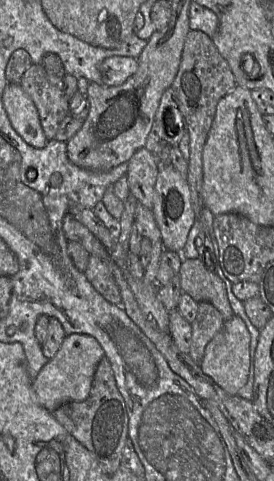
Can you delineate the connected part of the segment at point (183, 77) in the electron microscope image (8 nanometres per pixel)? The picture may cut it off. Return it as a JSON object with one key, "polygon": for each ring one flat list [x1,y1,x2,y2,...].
{"polygon":[[200,30,188,32,182,50,178,72,172,83,180,102,180,110,184,115,185,124,190,137,190,156,188,160,187,181,191,191,191,206,196,218,200,220,200,233,196,239,196,248,199,259,205,266,215,273,225,284,226,293,229,294,230,282,225,278,218,261,218,248,213,232,214,215,204,206,202,198,203,183,203,148,211,128,216,106,219,100,236,87,236,81,227,61,219,53,212,39]]}

